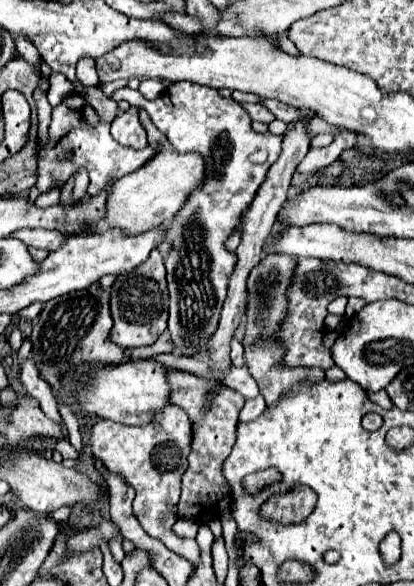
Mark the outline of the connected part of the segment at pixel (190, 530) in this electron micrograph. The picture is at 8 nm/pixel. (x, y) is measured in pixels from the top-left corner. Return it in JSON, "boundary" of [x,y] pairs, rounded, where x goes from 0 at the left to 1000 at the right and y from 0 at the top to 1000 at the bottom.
{"boundary":[[[430,884],[418,896],[415,906],[435,916],[471,918],[481,903],[481,894],[471,887]]]}

